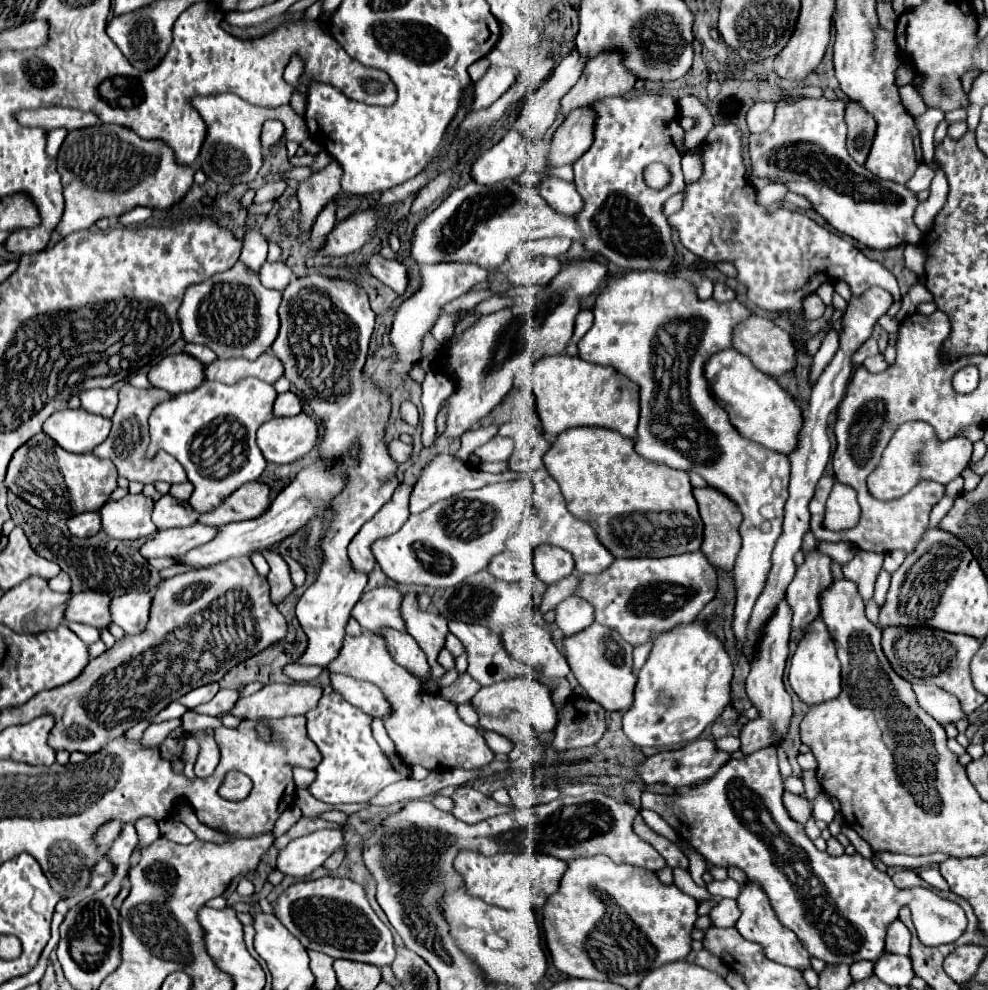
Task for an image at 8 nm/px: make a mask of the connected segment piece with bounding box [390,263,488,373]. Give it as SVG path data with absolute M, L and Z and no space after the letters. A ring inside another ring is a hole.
M434 263L434 265L422 265L420 273L422 273L420 291L400 305L400 309L394 315L394 325L392 325L392 331L390 331L390 341L394 343L394 349L396 349L398 357L400 357L400 363L394 365L394 369L402 371L402 373L408 373L418 363L418 359L420 359L420 355L418 355L420 353L420 339L432 327L432 323L438 319L440 309L448 301L468 293L474 285L482 283L488 277L488 271L484 267L480 267L478 263Z

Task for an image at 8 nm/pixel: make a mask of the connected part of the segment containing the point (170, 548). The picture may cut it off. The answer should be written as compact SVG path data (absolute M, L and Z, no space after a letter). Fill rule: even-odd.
M194 523L194 525L182 527L182 529L158 531L142 547L142 555L146 559L152 559L152 557L180 557L180 555L186 555L190 549L208 543L216 535L218 535L218 527L210 527L210 525L202 525L202 523Z

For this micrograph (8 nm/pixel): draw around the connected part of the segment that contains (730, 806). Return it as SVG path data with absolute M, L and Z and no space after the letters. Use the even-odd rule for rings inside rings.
M766 747L750 753L746 759L730 759L706 783L678 787L672 795L656 795L644 791L642 809L658 813L666 823L676 827L680 837L698 853L702 853L708 863L724 869L742 869L750 881L758 883L764 889L780 923L798 935L812 957L822 959L826 965L852 965L862 959L876 961L880 953L884 953L886 927L898 917L898 911L902 907L896 901L898 887L894 887L892 879L886 873L878 871L872 861L860 857L858 853L832 857L818 851L808 839L804 827L800 827L800 823L788 815L782 803L782 795L784 785L778 771L778 753L776 747ZM782 869L794 869L798 883L792 883Z

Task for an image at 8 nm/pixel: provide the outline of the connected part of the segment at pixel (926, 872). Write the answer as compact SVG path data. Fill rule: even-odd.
M922 869L922 871L920 871L920 877L922 877L930 887L934 887L934 889L938 889L938 891L948 891L948 883L944 881L944 877L940 875L938 869Z

